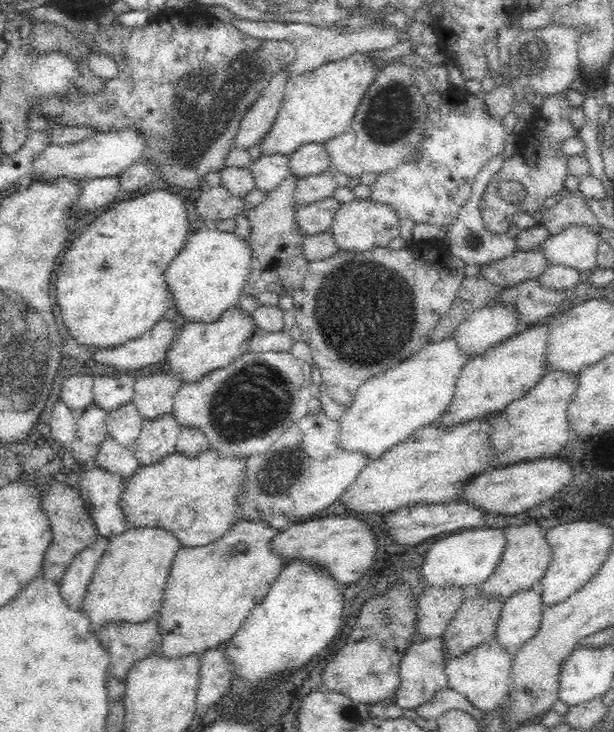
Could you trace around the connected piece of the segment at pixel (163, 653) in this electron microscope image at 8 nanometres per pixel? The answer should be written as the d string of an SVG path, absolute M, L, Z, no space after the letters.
M235 520L230 528L210 544L198 548L180 547L172 559L161 598L161 605L155 620L157 645L153 655L160 660L178 660L184 656L196 656L208 650L214 650L225 643L242 624L249 610L264 596L272 584L276 573L284 562L274 556L268 548L270 539L278 532L268 524Z

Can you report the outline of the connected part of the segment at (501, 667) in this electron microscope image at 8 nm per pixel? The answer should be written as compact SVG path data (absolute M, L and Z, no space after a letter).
M494 636L464 651L464 654L447 659L446 674L449 688L464 694L479 708L497 710L508 695L512 667L512 653Z

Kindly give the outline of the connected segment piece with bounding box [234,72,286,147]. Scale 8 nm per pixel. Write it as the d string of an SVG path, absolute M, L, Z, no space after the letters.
M281 72L270 80L268 86L261 92L260 98L244 116L234 145L253 146L260 143L270 132L283 101L285 82Z

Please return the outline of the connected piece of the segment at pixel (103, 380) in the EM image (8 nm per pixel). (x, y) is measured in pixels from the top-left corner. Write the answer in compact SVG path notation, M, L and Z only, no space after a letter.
M122 374L119 378L114 376L93 377L93 402L104 412L112 412L118 408L131 404L135 378Z

